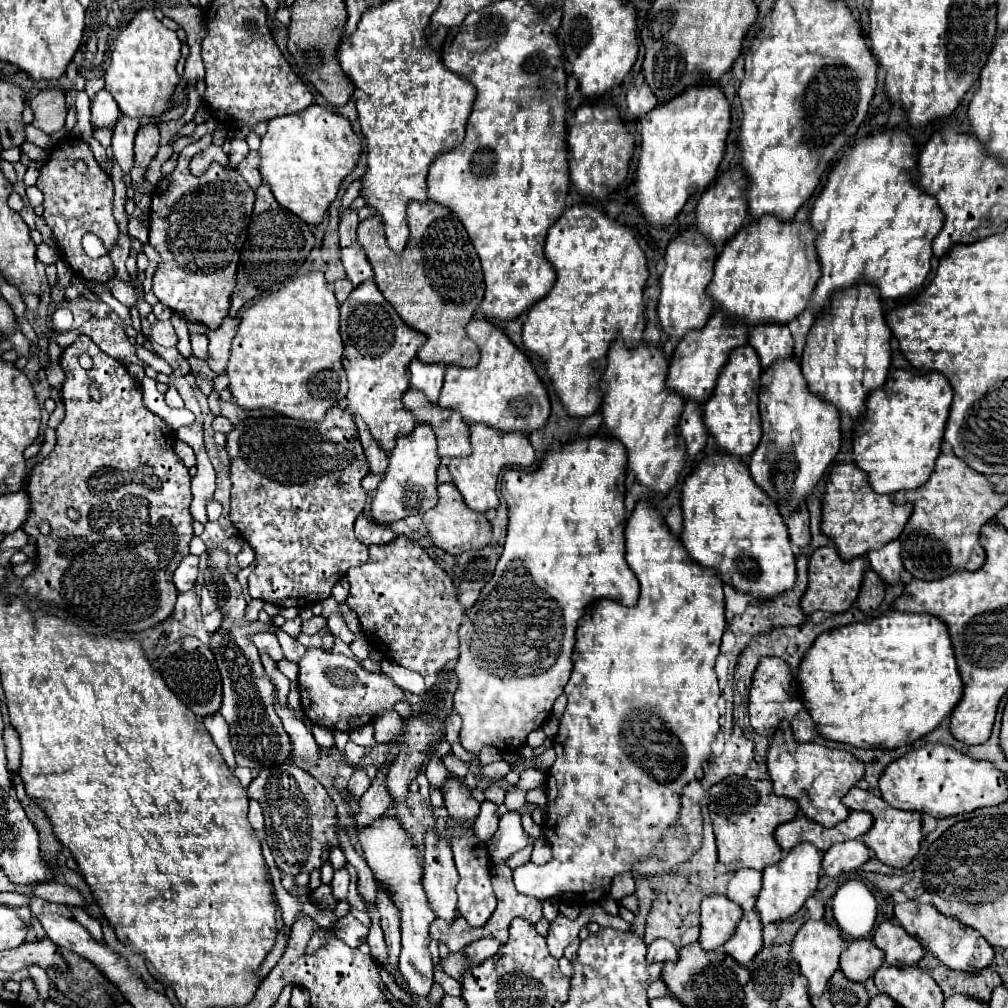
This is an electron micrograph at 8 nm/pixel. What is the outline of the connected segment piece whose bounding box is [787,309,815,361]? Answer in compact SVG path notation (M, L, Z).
M807 309L803 311L803 315L799 315L795 321L791 321L791 325L787 325L789 327L789 331L791 331L791 335L793 335L793 341L795 341L795 359L799 361L801 359L801 353L803 353L803 347L805 347L805 339L807 339L807 333L809 333L809 329L813 327L813 317L811 317L811 313L807 313Z

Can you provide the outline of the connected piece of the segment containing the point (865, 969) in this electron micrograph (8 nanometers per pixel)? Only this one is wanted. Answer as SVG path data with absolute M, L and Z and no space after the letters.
M855 939L841 953L841 971L849 981L865 983L883 965L883 951L869 939Z

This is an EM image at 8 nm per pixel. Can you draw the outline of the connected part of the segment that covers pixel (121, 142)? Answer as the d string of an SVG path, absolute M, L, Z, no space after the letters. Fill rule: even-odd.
M119 117L117 125L113 127L113 141L111 149L115 155L115 163L123 169L123 173L129 173L133 167L133 139L139 129L139 119L131 117Z

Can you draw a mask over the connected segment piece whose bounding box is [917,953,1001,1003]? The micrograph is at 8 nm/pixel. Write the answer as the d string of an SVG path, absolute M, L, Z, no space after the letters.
M927 953L917 965L919 965L919 969L923 969L925 973L929 973L935 979L935 983L941 987L945 997L963 993L963 995L969 995L969 997L989 1003L991 991L1001 985L1001 977L991 967L985 967L979 973L953 971L953 969L945 967L931 953Z

